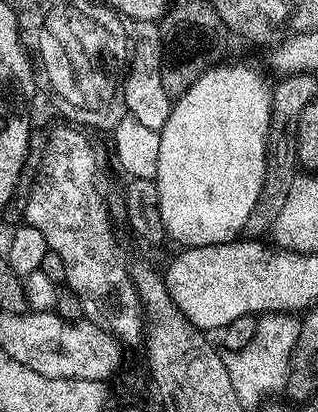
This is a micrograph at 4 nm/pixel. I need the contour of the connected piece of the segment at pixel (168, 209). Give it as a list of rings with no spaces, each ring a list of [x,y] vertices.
[[[223,63],[214,66],[204,75],[200,75],[200,79],[196,79],[196,83],[192,83],[192,87],[188,87],[188,91],[171,104],[168,123],[164,123],[164,127],[160,130],[160,163],[158,164],[158,176],[156,178],[160,215],[166,228],[166,236],[171,242],[173,240],[179,241],[179,246],[191,249],[208,247],[209,245],[233,241],[245,230],[248,215],[252,215],[252,211],[260,199],[260,191],[266,178],[266,136],[270,130],[271,92],[271,86],[269,84],[266,86],[265,79],[256,70],[249,69],[246,65]]]

